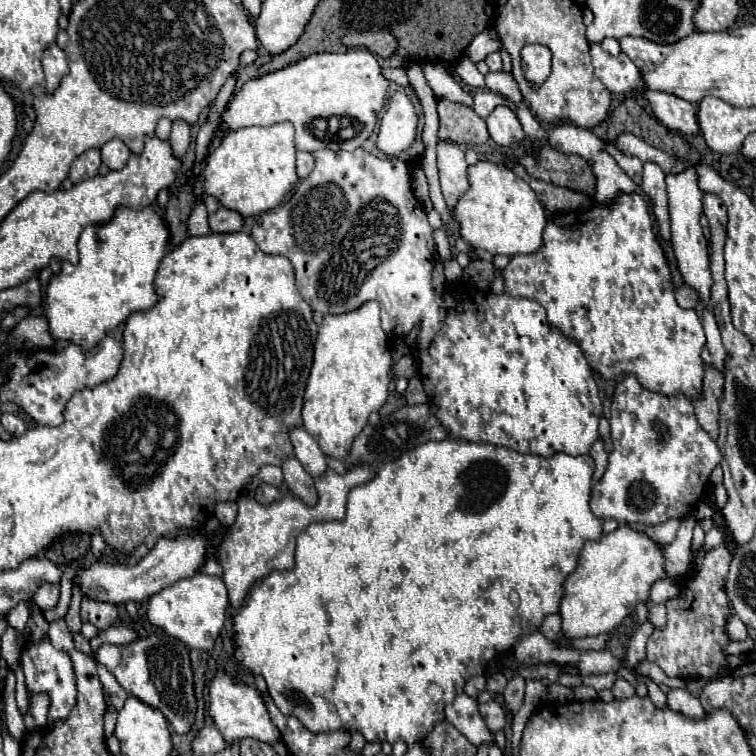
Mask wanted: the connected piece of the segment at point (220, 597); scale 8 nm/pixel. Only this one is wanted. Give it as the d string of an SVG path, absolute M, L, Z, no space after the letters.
M200 572L192 578L178 580L176 584L166 586L158 594L154 594L148 604L148 620L154 626L162 628L168 636L182 640L190 648L210 650L224 626L228 604L228 590L222 578Z

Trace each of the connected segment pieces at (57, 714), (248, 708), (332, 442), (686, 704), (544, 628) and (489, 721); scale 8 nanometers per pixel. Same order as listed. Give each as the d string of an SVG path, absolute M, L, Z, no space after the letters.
M44 638L40 642L30 642L26 650L20 656L20 664L26 676L26 688L28 696L34 694L48 694L50 696L50 708L48 708L48 728L56 726L56 722L64 722L72 708L76 706L76 676L74 676L74 664L68 652L62 652L52 646L50 638Z
M218 672L210 684L210 714L226 742L254 738L254 740L260 740L266 744L274 744L280 740L280 732L274 726L274 722L270 720L270 714L266 710L266 704L262 700L260 692L228 674Z
M368 302L354 312L324 316L314 344L314 364L304 390L302 422L326 456L338 460L346 458L354 438L368 424L368 416L384 406L388 398L390 366L392 356L386 334L380 328L378 302Z
M674 688L668 692L668 706L684 716L690 718L702 718L706 716L704 708L700 706L700 700L696 696L692 696L688 690L684 688Z
M550 614L544 624L540 626L540 632L548 638L548 640L558 640L562 634L562 618L560 614Z
M496 700L486 702L486 704L480 704L480 714L482 714L486 726L492 732L498 732L498 730L502 730L506 726L506 710Z

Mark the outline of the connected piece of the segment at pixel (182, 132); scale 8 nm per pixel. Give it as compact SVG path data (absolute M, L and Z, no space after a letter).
M176 120L172 126L172 134L170 134L170 142L174 148L176 156L184 156L190 144L190 126L184 120Z

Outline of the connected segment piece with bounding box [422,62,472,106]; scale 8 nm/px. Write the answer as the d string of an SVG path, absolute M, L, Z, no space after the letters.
M426 62L426 64L422 64L422 72L436 98L446 98L452 102L462 102L462 104L466 102L468 106L472 106L472 96L458 86L458 82L450 76L446 66Z

